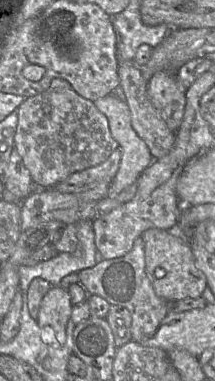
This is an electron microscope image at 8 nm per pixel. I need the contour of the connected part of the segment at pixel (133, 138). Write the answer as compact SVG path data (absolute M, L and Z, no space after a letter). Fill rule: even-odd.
M110 93L94 102L106 116L112 137L121 150L119 169L106 197L115 197L129 185L136 183L141 173L154 161L148 146L131 125L129 107L123 97Z

